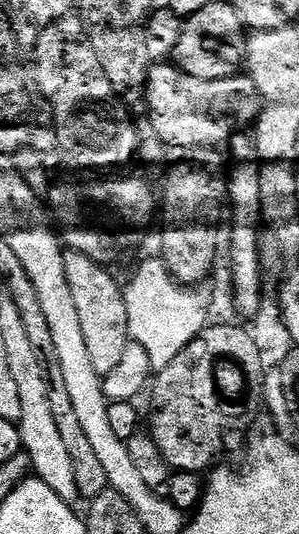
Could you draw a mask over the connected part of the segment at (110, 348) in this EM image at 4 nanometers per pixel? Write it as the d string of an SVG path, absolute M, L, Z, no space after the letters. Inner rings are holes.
M68 250L64 255L64 264L66 281L70 284L70 293L75 307L78 308L82 336L86 338L86 349L90 352L94 372L102 376L114 372L114 367L122 360L130 341L124 286L116 283L115 276L108 271L108 268L90 260L90 256L82 256L80 252Z

